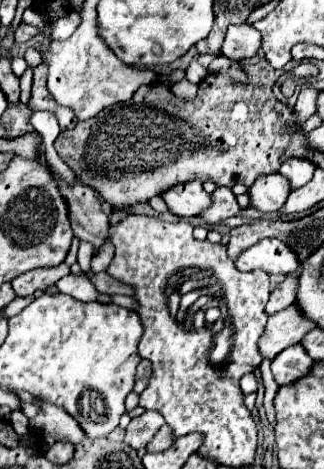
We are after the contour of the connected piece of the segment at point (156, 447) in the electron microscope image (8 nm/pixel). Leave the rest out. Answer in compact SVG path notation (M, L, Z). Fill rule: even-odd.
M163 424L157 434L151 438L151 442L147 444L147 452L163 452L167 448L171 448L175 442L175 438L171 438L171 430L167 424Z

